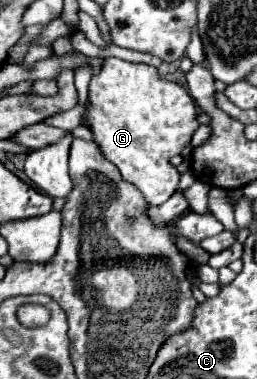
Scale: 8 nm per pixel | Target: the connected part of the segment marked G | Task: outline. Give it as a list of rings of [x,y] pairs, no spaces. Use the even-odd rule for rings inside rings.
[[[107,58],[101,68],[101,74],[95,74],[91,78],[87,124],[95,136],[95,142],[101,146],[105,158],[119,168],[123,178],[143,192],[145,200],[151,206],[161,206],[177,190],[179,172],[175,166],[169,164],[169,158],[179,154],[183,146],[191,142],[195,130],[199,128],[195,116],[197,108],[187,90],[177,82],[163,80],[157,74],[157,68],[153,66],[133,64],[119,58]]]

